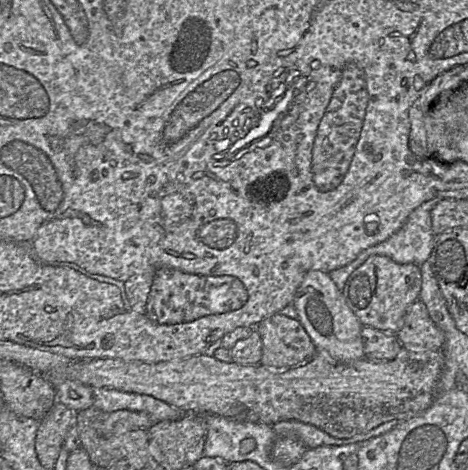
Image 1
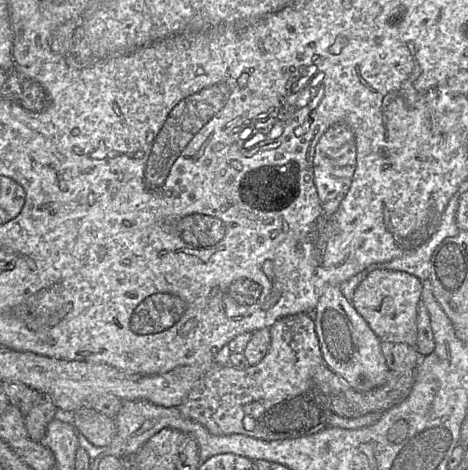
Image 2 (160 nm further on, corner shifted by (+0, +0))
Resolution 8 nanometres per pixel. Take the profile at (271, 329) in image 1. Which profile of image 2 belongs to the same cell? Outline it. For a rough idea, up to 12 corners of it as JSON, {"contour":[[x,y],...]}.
{"contour":[[312,314],[247,368],[215,365],[178,406],[213,435],[325,429]]}

